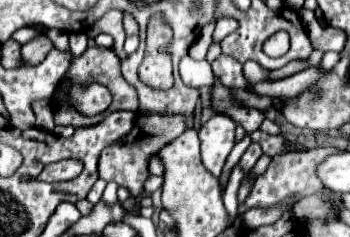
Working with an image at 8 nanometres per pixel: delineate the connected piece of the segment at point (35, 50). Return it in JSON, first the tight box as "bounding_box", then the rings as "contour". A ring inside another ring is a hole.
{"bounding_box":[20,36,52,66],"contour":[[[36,36],[30,42],[22,44],[20,54],[22,54],[24,66],[38,66],[50,50],[52,50],[52,42],[46,36]]]}

